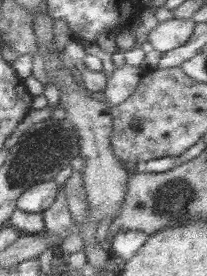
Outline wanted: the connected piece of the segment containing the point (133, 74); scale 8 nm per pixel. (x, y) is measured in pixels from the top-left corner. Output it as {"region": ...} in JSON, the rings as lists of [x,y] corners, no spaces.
{"region":[[[127,63],[115,69],[107,75],[107,87],[103,90],[106,103],[116,106],[124,102],[138,87],[142,79],[142,68],[131,66]]]}

